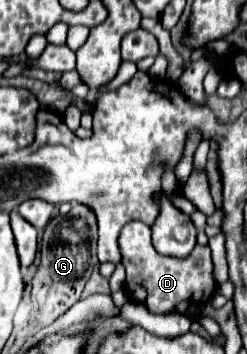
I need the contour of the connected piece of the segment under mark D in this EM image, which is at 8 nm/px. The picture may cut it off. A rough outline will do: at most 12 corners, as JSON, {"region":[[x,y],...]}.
{"region":[[144,222],[120,232],[126,294],[150,312],[204,304],[218,286],[210,246],[158,254]]}

